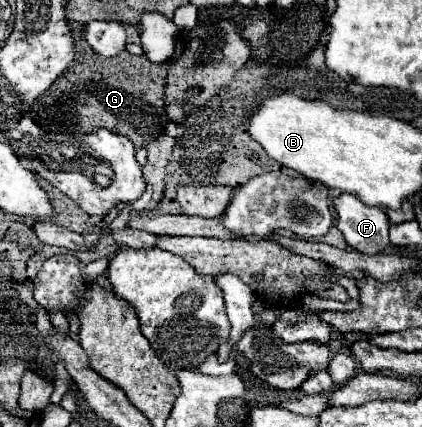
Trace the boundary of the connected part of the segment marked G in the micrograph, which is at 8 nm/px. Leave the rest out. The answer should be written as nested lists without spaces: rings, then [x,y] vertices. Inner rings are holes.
[[[70,22],[70,28],[78,46],[76,64],[34,102],[30,110],[32,120],[46,130],[66,130],[68,134],[90,134],[98,128],[126,130],[126,138],[130,138],[134,146],[148,146],[158,140],[168,122],[164,86],[170,64],[154,64],[144,54],[134,56],[128,50],[122,50],[122,54],[114,58],[98,58],[86,42],[86,26]]]

